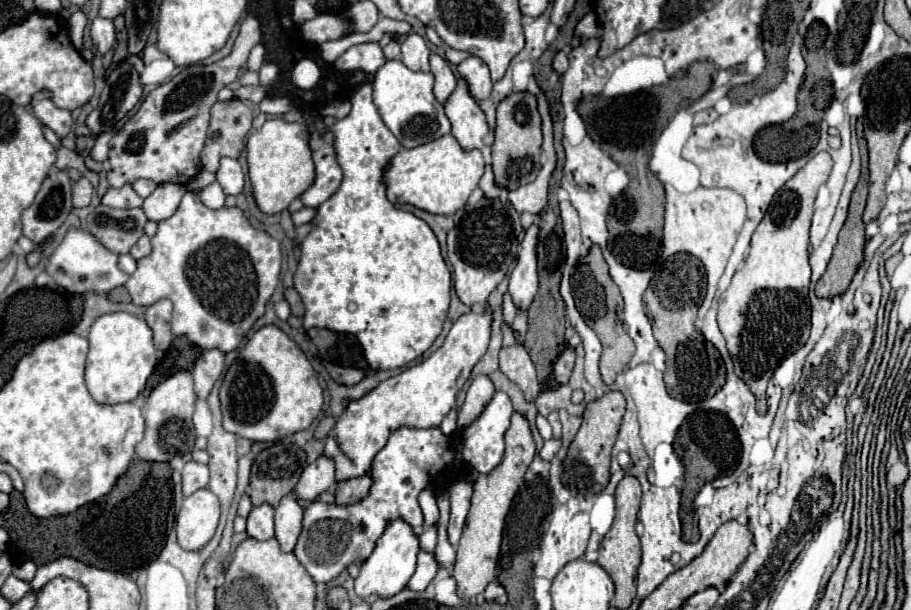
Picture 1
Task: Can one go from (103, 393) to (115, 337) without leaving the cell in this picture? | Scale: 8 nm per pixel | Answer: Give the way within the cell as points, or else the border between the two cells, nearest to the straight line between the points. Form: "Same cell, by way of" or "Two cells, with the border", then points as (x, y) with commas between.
Same cell, by way of (123, 364)

